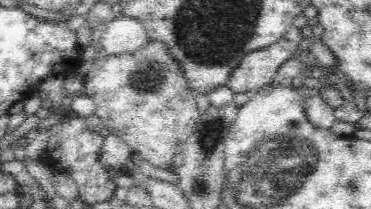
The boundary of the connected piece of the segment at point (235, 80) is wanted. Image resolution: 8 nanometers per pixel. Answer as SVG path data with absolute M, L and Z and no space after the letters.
M293 25L276 44L247 54L234 68L225 86L234 94L248 94L270 84L282 64L295 57L303 39L301 30Z

